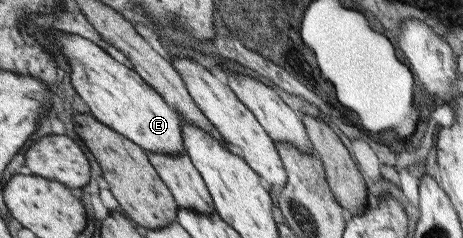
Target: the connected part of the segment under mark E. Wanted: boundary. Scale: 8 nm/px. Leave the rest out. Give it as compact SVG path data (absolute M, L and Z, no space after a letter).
M54 30L48 32L48 40L61 48L72 70L73 87L97 120L124 134L147 152L169 156L185 154L179 114L134 68L127 68L114 56L109 56L101 44L78 34Z

